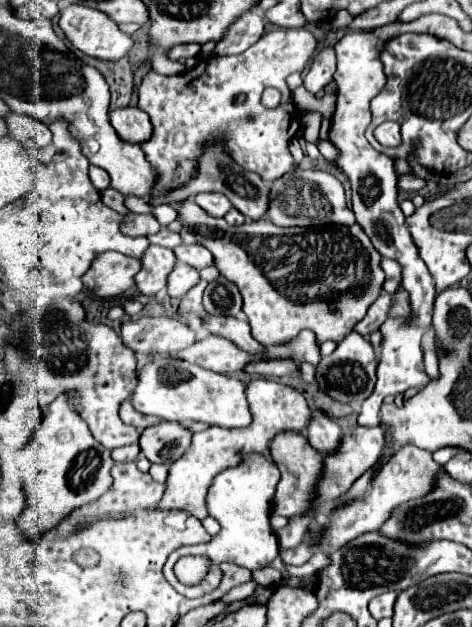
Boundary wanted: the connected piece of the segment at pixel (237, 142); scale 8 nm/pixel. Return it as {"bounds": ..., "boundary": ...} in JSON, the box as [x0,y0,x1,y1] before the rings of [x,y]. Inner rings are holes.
{"bounds":[139,27,317,199],"boundary":[[[305,27],[287,31],[275,29],[265,33],[241,55],[231,55],[231,59],[213,55],[199,61],[191,71],[175,77],[163,77],[155,71],[147,73],[139,87],[139,107],[151,117],[153,133],[151,139],[143,141],[141,149],[159,175],[149,199],[181,189],[183,183],[191,181],[207,141],[221,141],[233,161],[247,171],[259,173],[269,183],[295,171],[297,165],[289,153],[289,141],[299,131],[301,113],[291,99],[285,79],[295,71],[303,71],[315,55],[315,49],[317,39]],[[265,87],[277,87],[281,91],[283,101],[277,109],[261,105],[261,93]],[[239,93],[247,95],[243,105],[235,103]]]}

